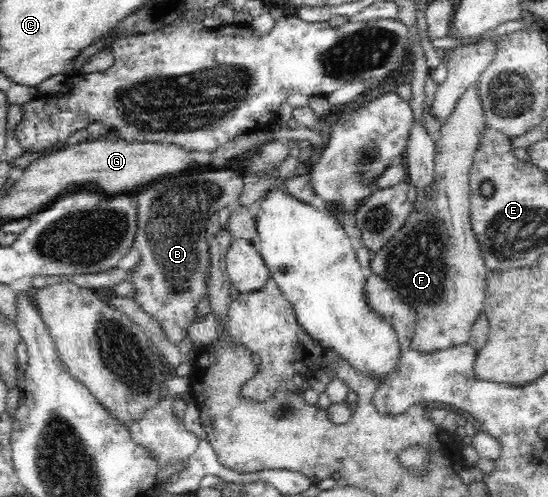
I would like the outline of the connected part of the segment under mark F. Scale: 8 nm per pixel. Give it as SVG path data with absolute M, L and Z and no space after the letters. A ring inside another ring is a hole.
M478 82L473 83L465 89L465 93L463 93L463 95L459 98L459 101L457 101L457 105L455 105L453 113L447 117L447 121L445 121L440 128L441 137L436 141L436 152L434 155L434 177L431 179L431 183L428 185L427 191L415 199L415 203L412 206L411 213L408 215L405 225L403 225L403 227L401 227L395 235L392 235L391 239L388 239L387 243L379 249L379 251L374 252L373 259L371 259L369 268L366 270L368 274L375 274L381 279L387 280L387 283L390 283L391 287L395 288L400 293L402 300L416 311L416 330L413 340L411 341L411 347L415 347L415 350L423 350L424 352L441 348L447 349L447 347L467 344L471 329L475 321L479 318L479 315L482 313L486 298L487 281L490 272L485 265L485 261L483 261L482 251L481 248L479 248L479 240L475 239L475 232L473 231L470 218L471 203L469 171L472 166L472 159L475 155L476 149L479 148L478 145L480 143L480 137L482 136L484 129L487 128L484 109L482 103L480 102L478 89L476 89L477 84Z

